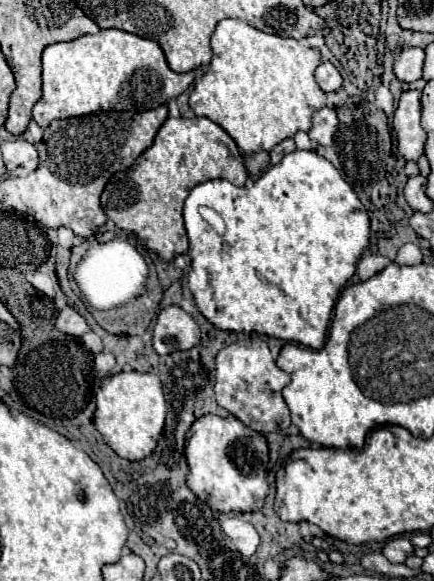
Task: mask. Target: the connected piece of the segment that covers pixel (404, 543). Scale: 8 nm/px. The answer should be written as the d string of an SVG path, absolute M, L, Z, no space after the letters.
M391 538L391 540L387 540L387 544L383 546L381 552L389 562L397 564L397 562L403 562L407 556L411 556L413 550L415 548L411 546L411 542L407 538Z

